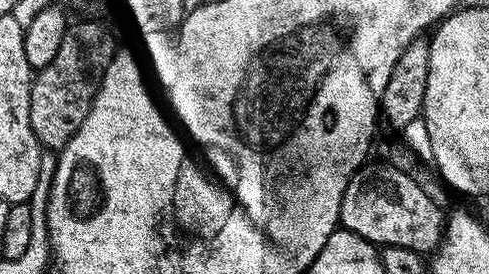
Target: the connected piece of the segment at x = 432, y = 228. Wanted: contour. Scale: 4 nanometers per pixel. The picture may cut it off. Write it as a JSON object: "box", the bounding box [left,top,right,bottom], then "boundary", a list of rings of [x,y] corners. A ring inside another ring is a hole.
{"box":[338,168,444,256],"boundary":[[[363,168],[350,177],[344,200],[340,204],[338,221],[341,229],[370,242],[375,248],[391,246],[423,256],[433,255],[444,237],[442,208],[437,203],[430,202],[411,178],[406,175],[395,177],[387,170]]]}

